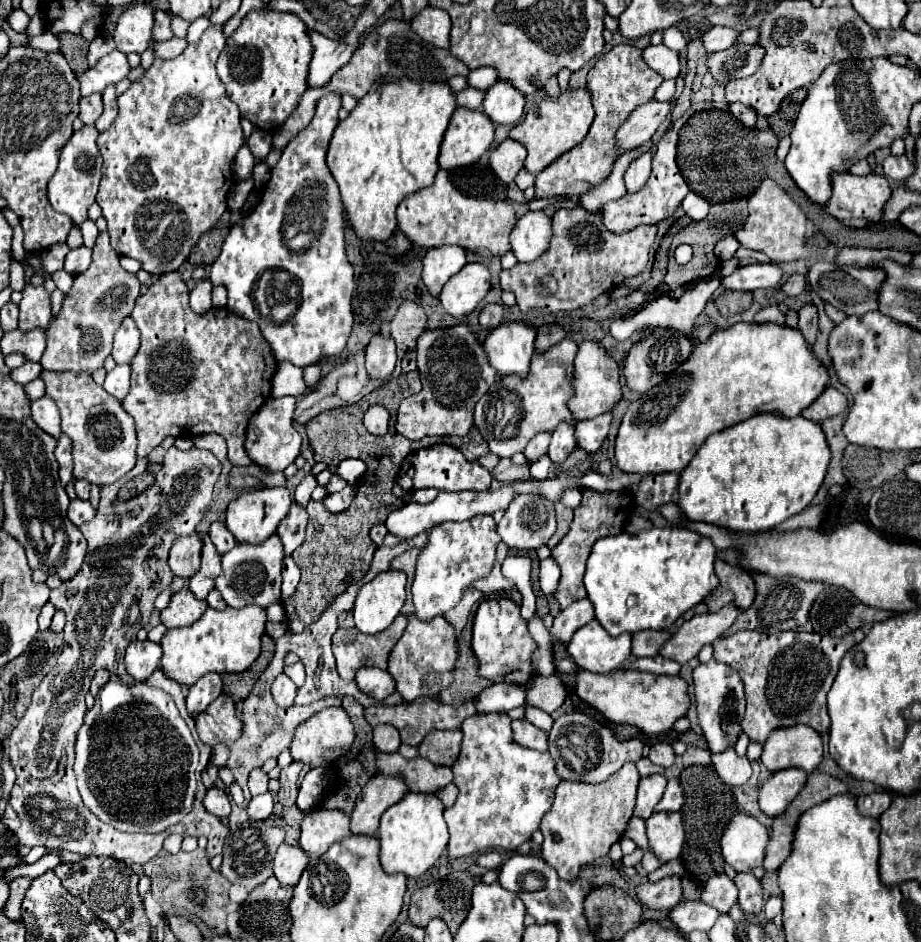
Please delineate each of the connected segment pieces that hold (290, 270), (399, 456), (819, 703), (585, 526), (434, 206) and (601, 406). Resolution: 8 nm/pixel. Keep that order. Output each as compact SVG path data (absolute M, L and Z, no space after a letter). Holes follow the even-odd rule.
M329 94L317 102L315 118L283 150L277 166L271 170L271 180L265 186L261 202L247 218L231 228L209 272L213 286L227 288L227 308L259 324L275 360L301 368L315 364L321 356L339 356L353 326L351 296L355 282L353 266L345 254L345 208L339 186L325 162L329 140L339 124L339 108L339 94ZM315 182L323 184L323 234L313 248L299 254L283 244L281 222L293 198ZM267 298L275 298L277 304L269 306Z
M407 372L401 374L399 378L391 378L389 382L385 382L383 386L379 386L377 390L373 390L371 394L363 396L359 402L345 406L345 408L333 408L333 410L325 410L321 414L317 414L315 418L311 418L305 428L307 428L307 436L309 436L309 444L315 452L315 460L317 462L327 462L329 466L337 466L339 462L343 462L347 456L355 456L361 458L367 464L367 472L363 474L361 482L357 484L357 494L351 502L351 506L339 514L329 512L323 502L309 502L307 504L307 514L309 514L309 524L307 524L307 540L291 554L295 564L301 570L301 580L297 584L297 590L291 598L283 600L283 608L285 608L285 616L289 622L291 632L303 632L309 624L313 624L315 620L319 620L319 616L323 614L323 610L353 582L361 580L371 564L371 558L377 550L377 546L373 544L369 530L373 524L381 524L387 520L387 516L401 508L405 502L401 498L397 498L393 494L393 484L399 476L399 468L401 462L413 454L415 450L419 450L423 444L431 446L435 442L445 442L451 444L455 448L459 448L467 460L477 460L485 454L489 454L487 444L483 442L483 438L479 436L477 428L473 426L471 432L465 438L425 438L421 442L411 442L405 440L403 436L399 436L395 432L395 416L397 416L397 408L401 404L403 398L415 394L421 390L421 382L419 382L419 372ZM371 404L381 404L389 410L391 420L389 420L389 434L385 438L373 436L365 430L363 426L363 414Z
M741 630L715 640L713 658L735 668L745 684L747 712L743 718L743 732L751 738L751 742L765 744L771 730L797 724L811 726L819 734L827 732L827 692L837 676L841 656L853 644L861 642L863 636L863 630L855 630L841 638L793 630L779 634Z
M583 488L583 500L581 500L579 508L575 510L575 520L571 524L571 530L551 550L551 556L557 560L557 564L561 566L561 572L563 572L559 588L555 592L555 598L561 604L561 610L565 610L575 600L587 598L587 590L583 588L583 572L585 572L585 562L589 558L589 552L591 552L593 544L599 538L623 532L623 524L629 520L631 514L633 514L633 498L631 498L631 494L597 492L597 490L591 490L591 488Z
M439 170L435 182L419 192L409 194L397 208L397 224L419 248L435 248L441 244L459 244L481 256L503 256L509 246L509 232L515 226L511 204L501 200L463 196L449 182L447 172Z
M585 340L579 344L579 352L575 356L575 372L573 372L573 396L569 398L569 410L573 412L575 420L595 418L613 408L617 400L621 400L621 386L619 386L619 366L617 362L605 352L605 348L597 342Z

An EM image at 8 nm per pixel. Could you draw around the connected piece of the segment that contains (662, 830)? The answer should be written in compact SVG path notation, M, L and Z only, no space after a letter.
M655 812L647 818L649 848L661 864L679 858L685 842L685 830L679 812Z

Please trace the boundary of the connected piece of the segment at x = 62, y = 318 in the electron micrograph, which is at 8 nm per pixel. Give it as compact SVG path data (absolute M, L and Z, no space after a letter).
M103 230L93 246L91 266L77 274L71 290L63 298L63 308L53 316L47 328L47 348L41 358L45 370L71 370L95 372L111 354L111 342L117 326L131 314L135 298L139 296L141 282L119 264L119 254L109 244L109 232Z

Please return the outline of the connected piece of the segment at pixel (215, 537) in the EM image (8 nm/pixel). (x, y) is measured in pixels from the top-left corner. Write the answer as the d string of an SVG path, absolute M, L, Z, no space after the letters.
M213 522L211 528L209 528L209 536L211 536L211 542L215 544L215 548L217 548L219 554L229 552L237 544L235 536L225 528L223 522Z

